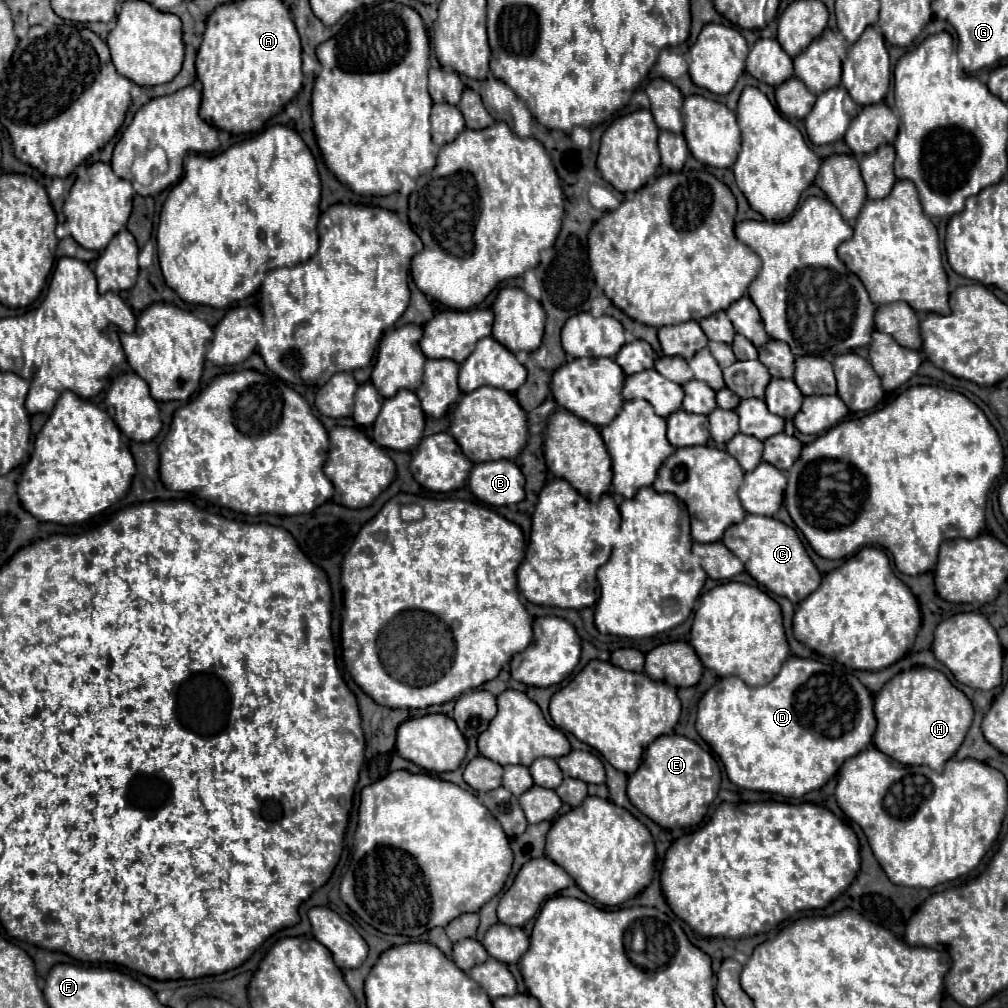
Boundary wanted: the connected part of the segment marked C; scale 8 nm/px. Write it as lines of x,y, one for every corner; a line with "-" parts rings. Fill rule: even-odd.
746,514
740,524
734,524
724,532
722,542
734,556
740,556
740,560
744,560
746,572
760,586
778,596
786,596
792,604
798,604
820,586
822,574
816,570
814,562
806,554
806,548
800,542
798,534
780,520

